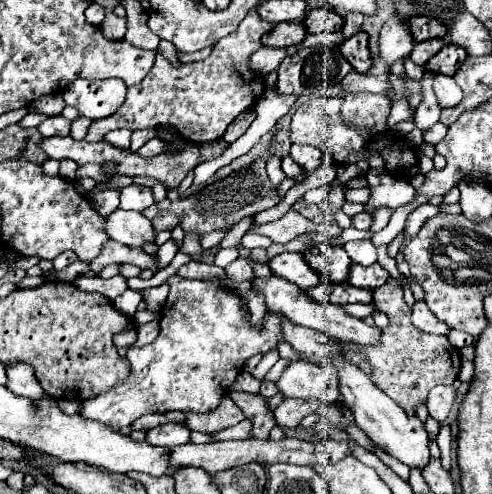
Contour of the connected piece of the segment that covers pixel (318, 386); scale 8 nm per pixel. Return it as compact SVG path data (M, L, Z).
M293 361L281 373L277 387L283 397L297 399L321 399L321 393L327 389L331 373L317 363Z

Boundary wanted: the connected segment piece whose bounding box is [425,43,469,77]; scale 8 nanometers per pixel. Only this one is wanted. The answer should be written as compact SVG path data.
M447 43L435 57L429 59L429 65L425 65L425 69L433 71L433 73L443 73L443 75L453 77L467 57L469 55L467 55L465 49L461 49L459 45Z

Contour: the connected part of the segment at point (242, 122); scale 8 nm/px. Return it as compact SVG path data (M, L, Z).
M249 109L249 113L241 113L241 117L237 117L237 121L233 121L233 125L229 125L229 129L225 131L225 141L227 143L233 143L233 141L237 141L247 129L249 129L249 125L255 121L255 111L253 109Z

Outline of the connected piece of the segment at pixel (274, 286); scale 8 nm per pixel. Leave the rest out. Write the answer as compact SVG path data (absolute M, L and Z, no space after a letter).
M269 277L269 279L253 279L251 281L253 287L265 295L265 303L269 309L273 311L281 311L285 317L289 317L291 323L295 325L303 325L309 329L317 329L325 335L333 335L337 337L341 343L361 343L361 345L379 345L379 335L381 331L377 327L371 327L367 323L363 323L361 319L351 317L341 305L335 303L317 303L313 299L307 297L307 293L303 289L299 289L297 285L293 285L291 281L283 281L281 277Z

